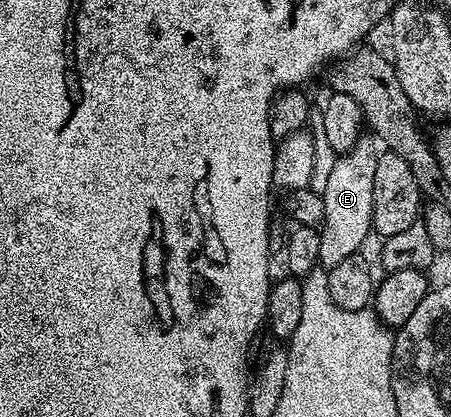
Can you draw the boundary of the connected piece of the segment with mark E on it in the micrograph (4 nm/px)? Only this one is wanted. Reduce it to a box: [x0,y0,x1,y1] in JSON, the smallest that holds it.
[318,138,378,271]

